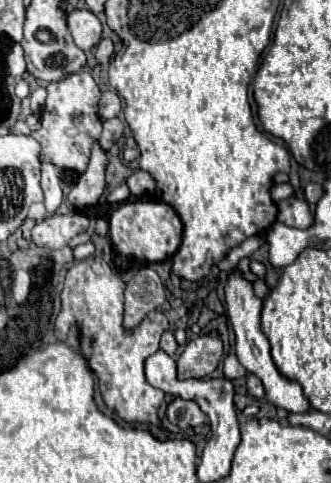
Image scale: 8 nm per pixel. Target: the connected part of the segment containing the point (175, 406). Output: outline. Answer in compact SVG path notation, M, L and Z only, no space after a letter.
M173 399L167 407L167 419L177 425L179 429L189 429L189 427L199 427L205 423L205 413L199 409L195 401L185 401L185 399Z

